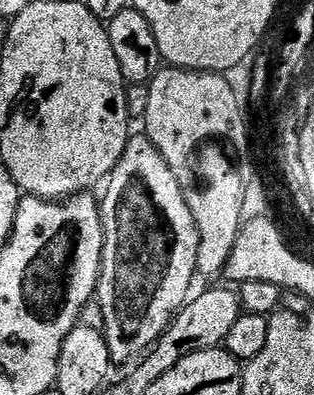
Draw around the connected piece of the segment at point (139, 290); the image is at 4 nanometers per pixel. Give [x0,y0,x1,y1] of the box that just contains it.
[95,136,199,363]

